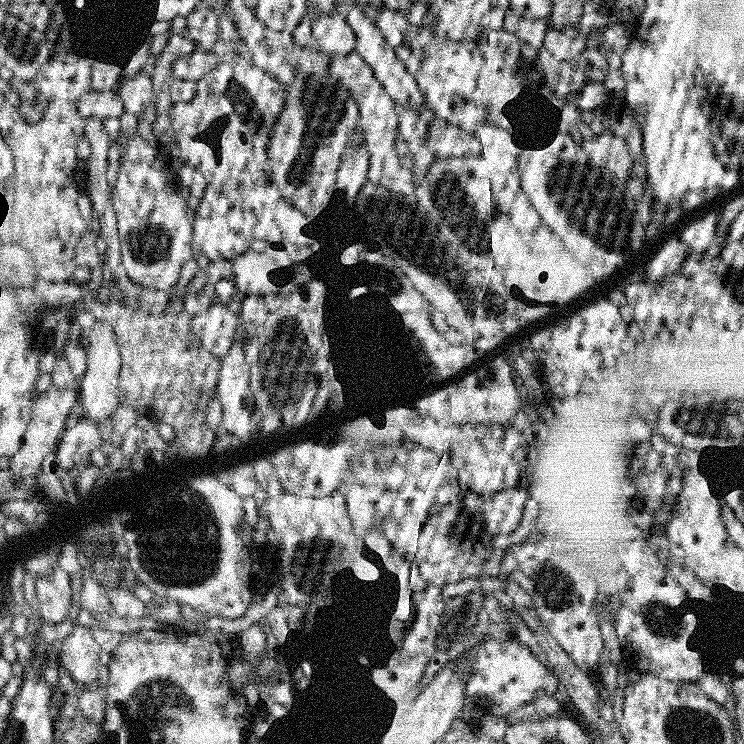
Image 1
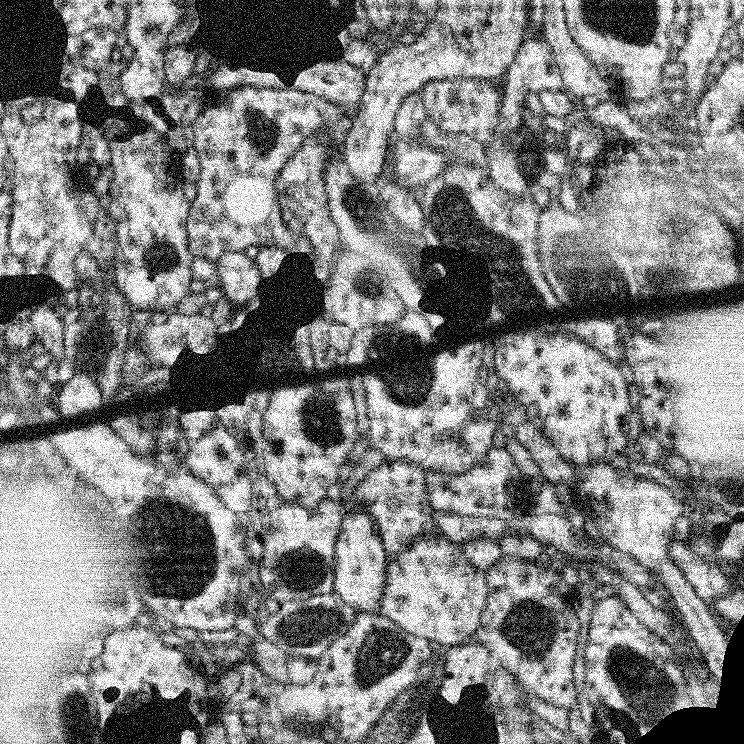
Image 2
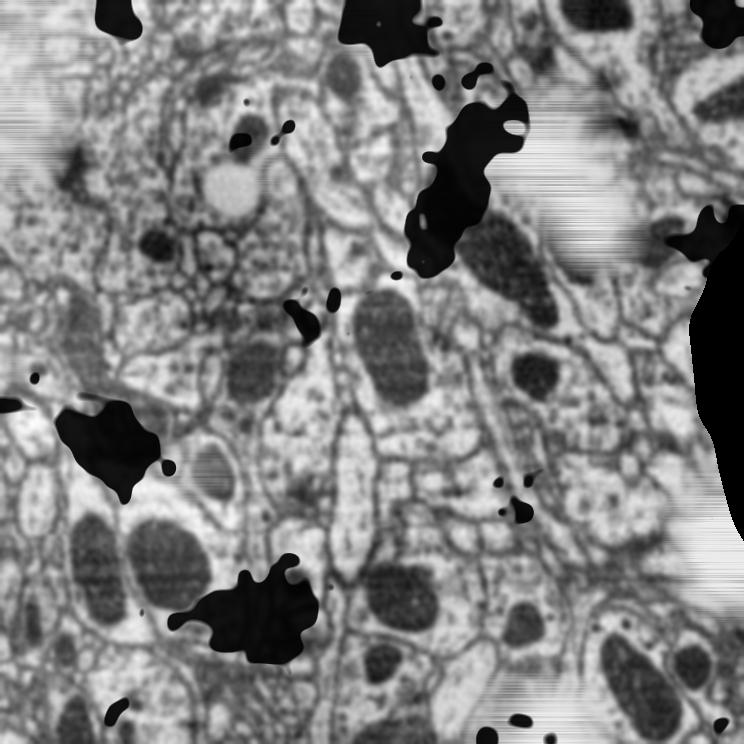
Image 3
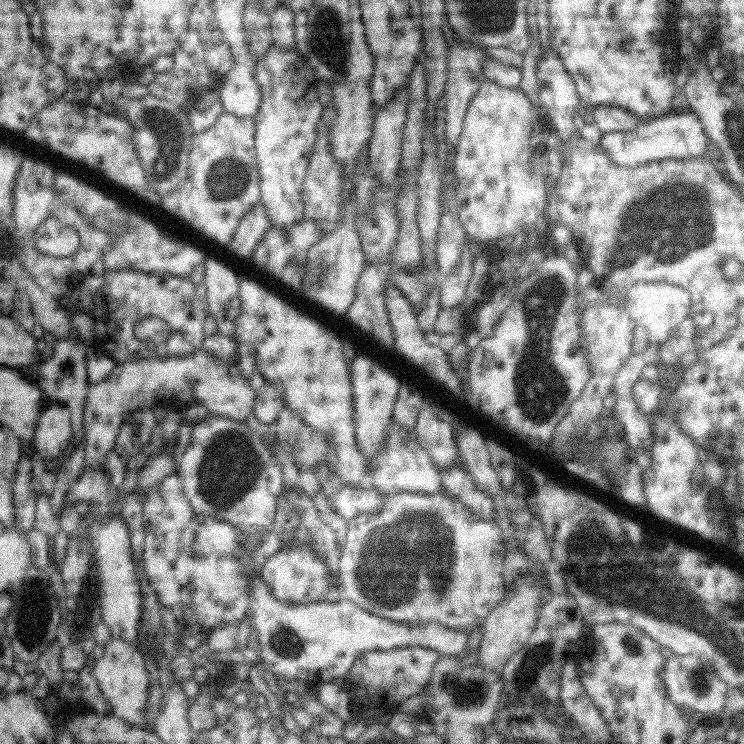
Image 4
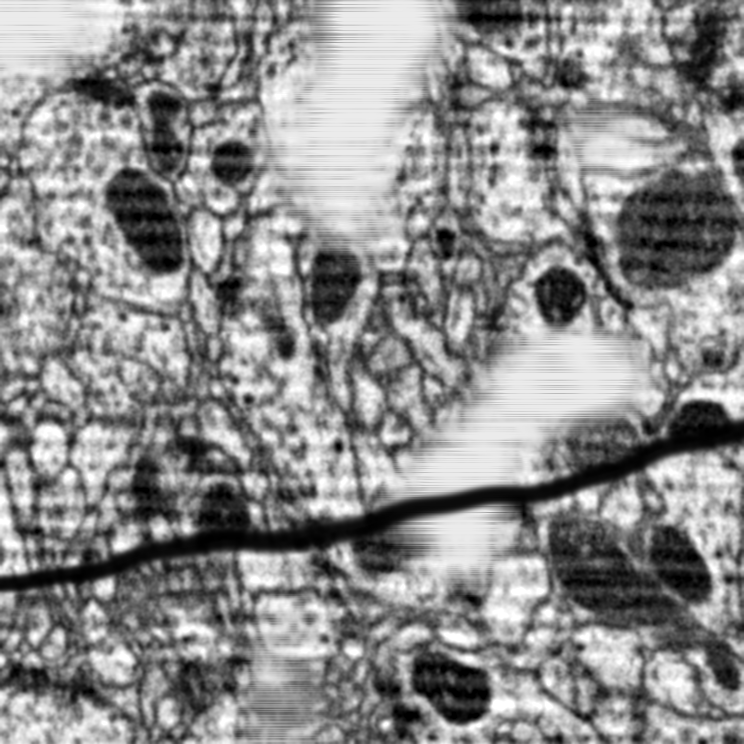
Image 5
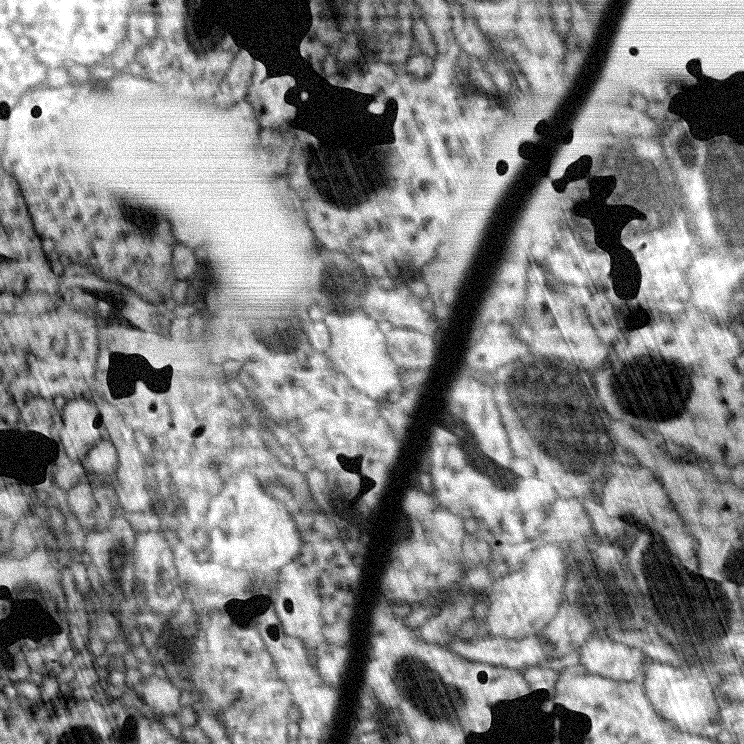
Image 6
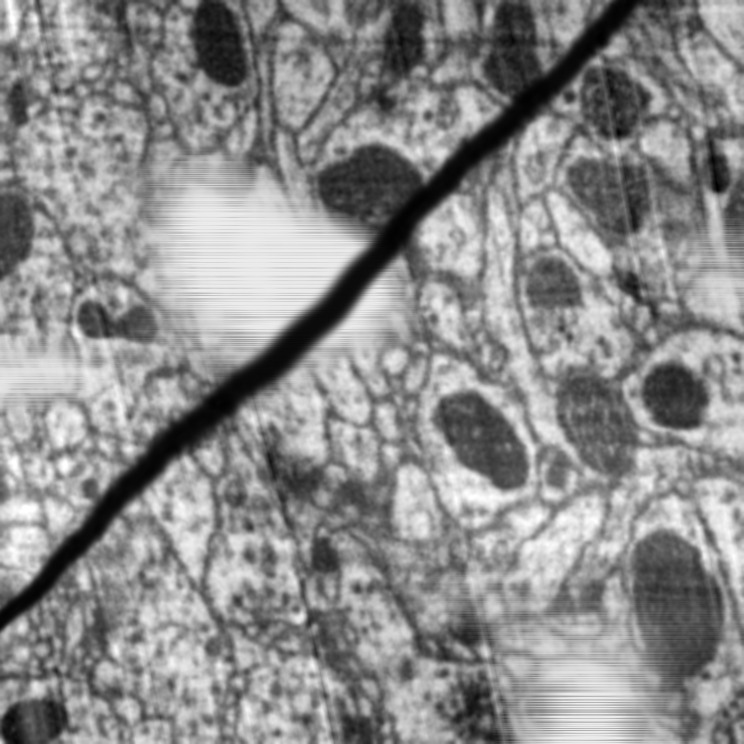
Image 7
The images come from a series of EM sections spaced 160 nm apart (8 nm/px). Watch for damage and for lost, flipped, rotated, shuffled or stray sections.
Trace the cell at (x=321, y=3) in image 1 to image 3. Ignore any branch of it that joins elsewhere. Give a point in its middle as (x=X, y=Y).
(x=300, y=15)

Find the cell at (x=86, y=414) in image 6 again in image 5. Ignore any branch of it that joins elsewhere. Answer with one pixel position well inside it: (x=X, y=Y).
(x=49, y=446)

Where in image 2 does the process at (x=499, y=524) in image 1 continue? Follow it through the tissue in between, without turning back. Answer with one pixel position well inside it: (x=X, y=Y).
(x=482, y=552)

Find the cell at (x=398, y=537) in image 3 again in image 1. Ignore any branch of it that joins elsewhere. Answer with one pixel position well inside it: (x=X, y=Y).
(x=453, y=546)

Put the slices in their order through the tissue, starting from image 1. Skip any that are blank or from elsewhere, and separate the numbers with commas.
1, 2, 3, 4, 5, 6, 7

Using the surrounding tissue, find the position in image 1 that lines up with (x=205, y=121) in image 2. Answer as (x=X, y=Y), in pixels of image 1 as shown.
(x=197, y=118)

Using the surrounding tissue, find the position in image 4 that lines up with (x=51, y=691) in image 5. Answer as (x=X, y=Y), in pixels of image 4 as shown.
(x=55, y=701)

